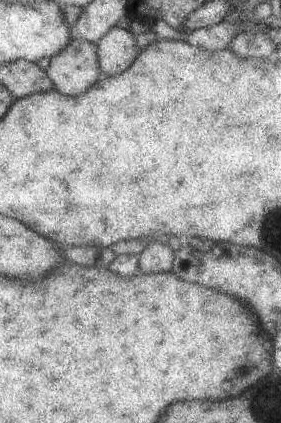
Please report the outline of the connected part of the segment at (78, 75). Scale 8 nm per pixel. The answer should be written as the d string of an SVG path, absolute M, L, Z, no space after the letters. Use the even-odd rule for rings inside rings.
M72 37L46 70L63 95L76 96L100 79L101 70L94 43Z

